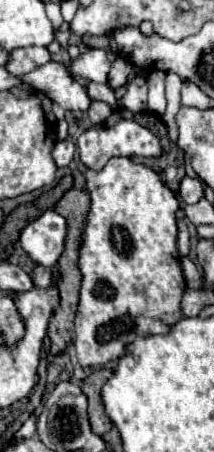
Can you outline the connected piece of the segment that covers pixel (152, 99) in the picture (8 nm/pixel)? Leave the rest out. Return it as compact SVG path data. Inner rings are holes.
M149 72L149 110L163 114L165 112L165 74L163 72Z

